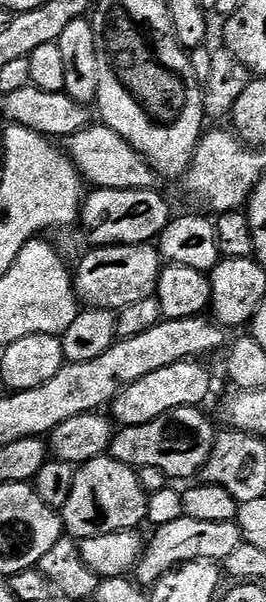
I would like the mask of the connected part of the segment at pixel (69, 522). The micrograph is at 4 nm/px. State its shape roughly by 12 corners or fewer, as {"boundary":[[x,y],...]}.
{"boundary":[[110,455],[74,472],[59,513],[86,541],[136,530],[147,492],[136,468]]}

